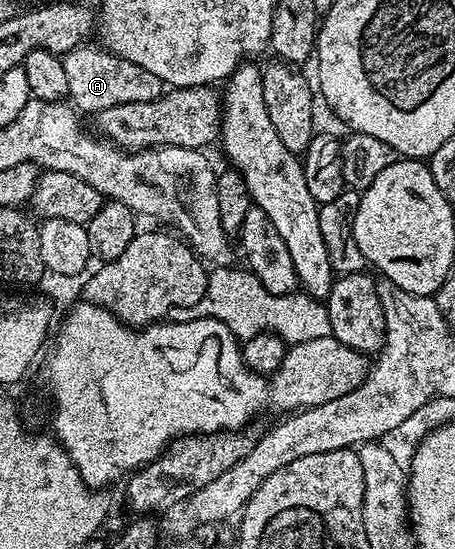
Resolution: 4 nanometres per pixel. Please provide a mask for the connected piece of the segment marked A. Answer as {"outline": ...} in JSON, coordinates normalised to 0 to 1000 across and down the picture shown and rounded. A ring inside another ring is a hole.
{"outline":[[[224,82],[200,84],[163,86],[136,102],[143,135],[152,146],[152,180],[176,204],[215,206],[231,199],[248,199],[248,191],[259,188],[336,184],[345,175],[360,171],[360,151],[336,140],[336,133],[310,126],[310,118],[275,111]]]}

